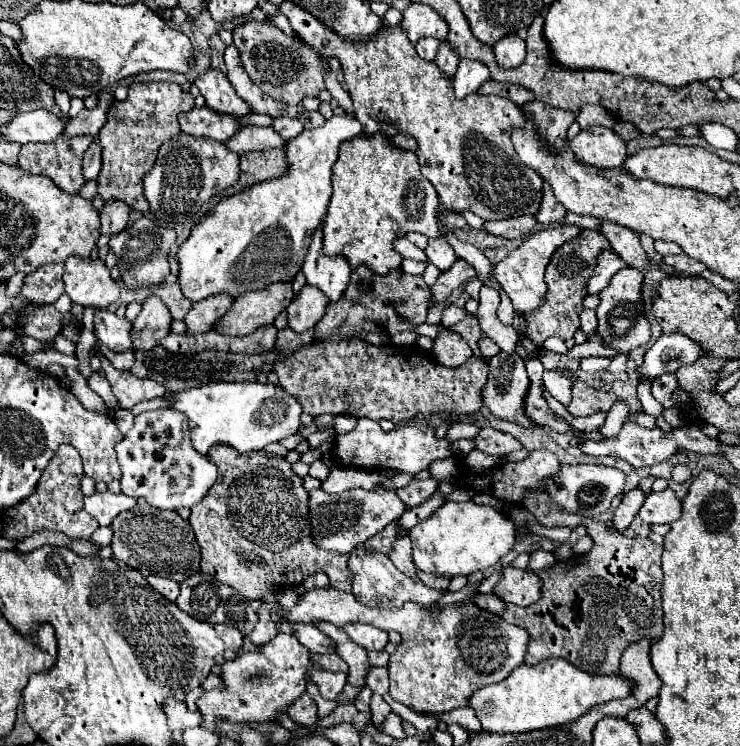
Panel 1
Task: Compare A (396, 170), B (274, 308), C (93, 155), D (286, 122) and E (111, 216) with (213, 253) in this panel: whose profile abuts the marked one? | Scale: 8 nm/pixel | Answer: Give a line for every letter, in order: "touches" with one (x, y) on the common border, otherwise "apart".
A: touches (331, 176)
B: touches (263, 288)
C: apart
D: touches (296, 135)
E: apart

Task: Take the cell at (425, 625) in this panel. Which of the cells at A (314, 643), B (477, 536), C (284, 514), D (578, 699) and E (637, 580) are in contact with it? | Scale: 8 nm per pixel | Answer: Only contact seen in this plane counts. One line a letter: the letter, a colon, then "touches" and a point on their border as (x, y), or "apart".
A: touches (303, 623)
B: apart
C: touches (339, 588)
D: touches (491, 683)
E: touches (519, 627)

